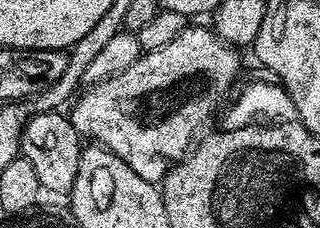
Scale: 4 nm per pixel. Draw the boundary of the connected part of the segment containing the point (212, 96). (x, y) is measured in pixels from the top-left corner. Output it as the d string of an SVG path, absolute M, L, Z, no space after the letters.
M187 26L180 35L172 38L172 42L168 42L168 46L160 46L160 50L155 52L143 52L136 62L132 62L132 66L128 66L128 70L98 84L90 84L87 92L83 91L73 101L74 109L69 109L72 126L79 137L101 144L125 164L132 166L140 178L157 185L166 177L172 165L191 151L199 135L197 132L209 122L210 115L219 111L218 103L225 98L226 91L238 76L237 55L239 53L214 35L209 27Z

